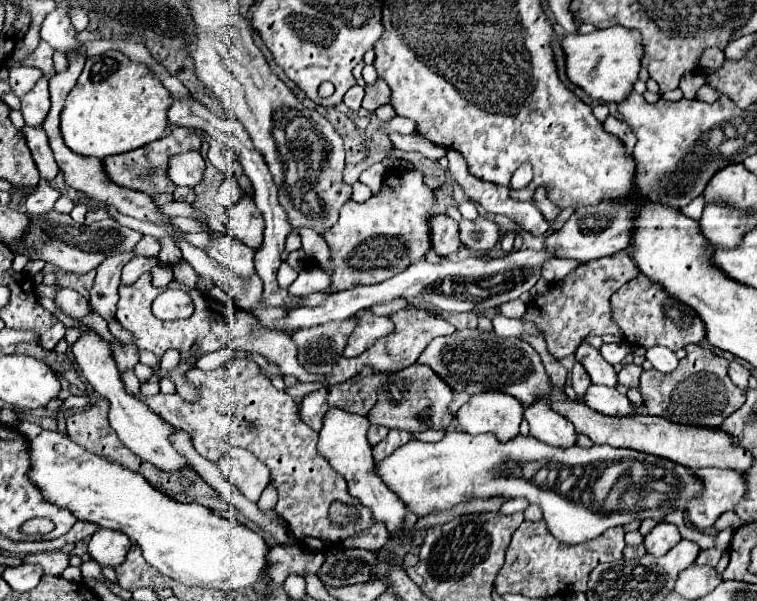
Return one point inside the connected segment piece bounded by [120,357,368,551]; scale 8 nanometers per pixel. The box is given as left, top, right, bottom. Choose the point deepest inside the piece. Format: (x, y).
(239, 407)

